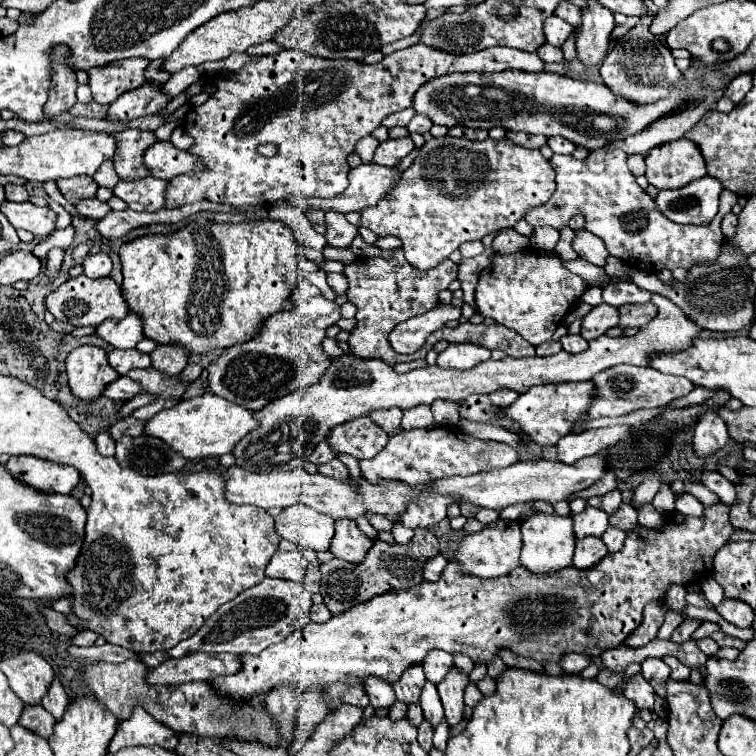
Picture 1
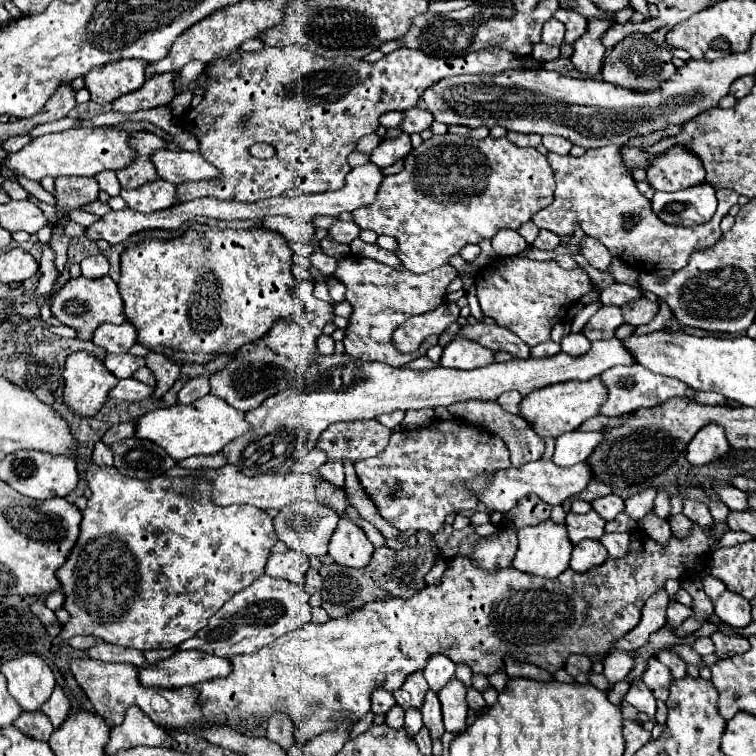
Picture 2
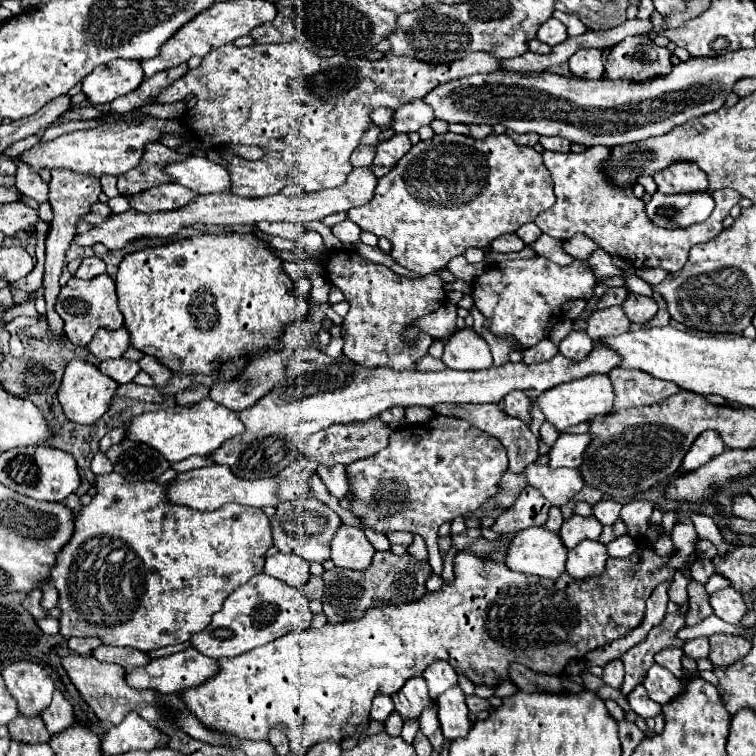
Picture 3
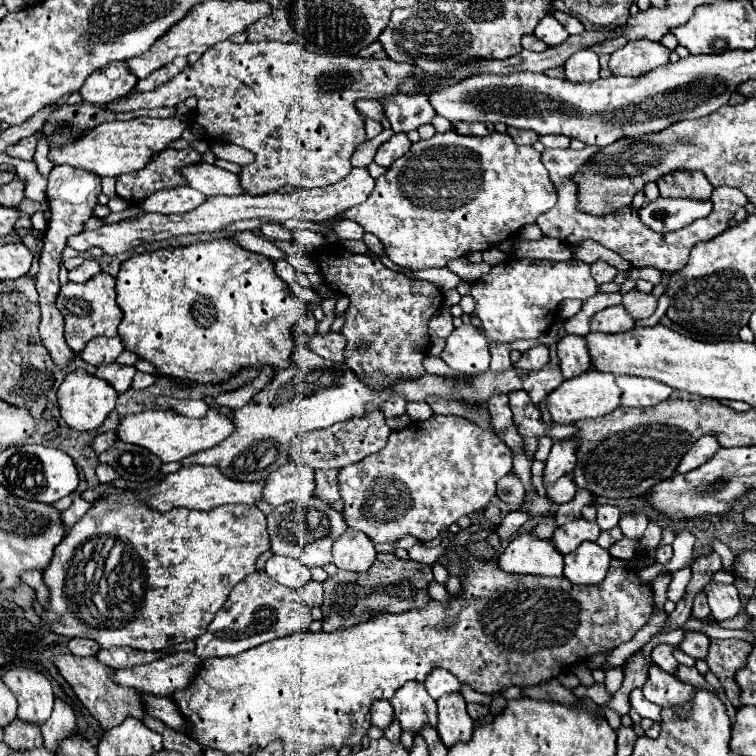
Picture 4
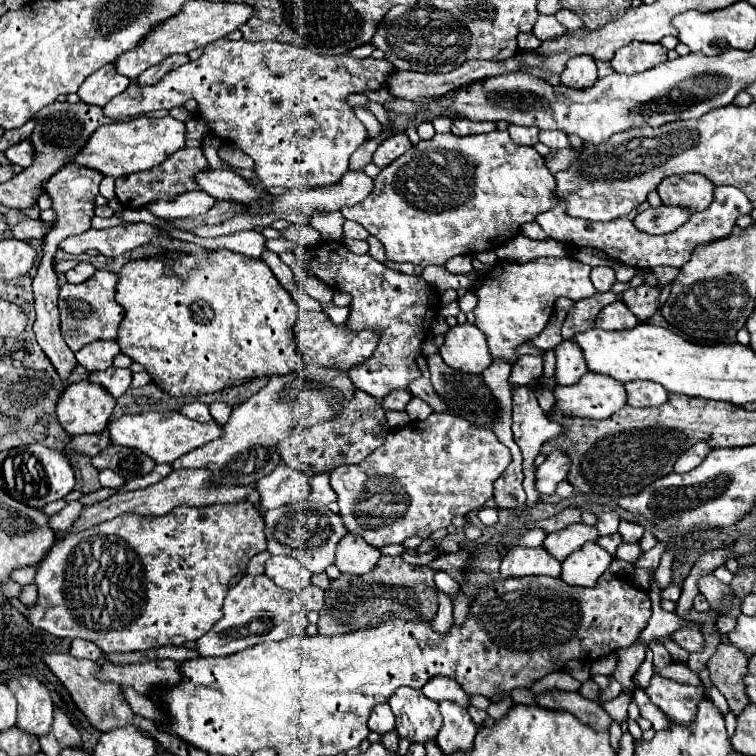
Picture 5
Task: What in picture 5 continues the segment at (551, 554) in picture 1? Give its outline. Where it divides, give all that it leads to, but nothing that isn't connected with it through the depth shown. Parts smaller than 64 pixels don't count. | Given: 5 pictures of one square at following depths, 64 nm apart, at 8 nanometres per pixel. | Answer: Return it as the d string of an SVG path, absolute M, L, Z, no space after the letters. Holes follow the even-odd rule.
M512 546L500 564L502 576L534 576L534 574L546 574L546 576L560 576L562 562L552 558L550 552L544 552L542 546L538 548L526 548L526 546Z

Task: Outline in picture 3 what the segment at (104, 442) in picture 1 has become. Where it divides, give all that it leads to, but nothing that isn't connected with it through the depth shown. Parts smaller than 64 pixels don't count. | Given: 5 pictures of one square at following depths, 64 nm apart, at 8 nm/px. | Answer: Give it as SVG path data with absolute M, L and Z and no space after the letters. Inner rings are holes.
M98 450L96 456L92 458L92 472L94 474L108 474L108 472L112 472L110 460L108 460L108 456L102 450Z

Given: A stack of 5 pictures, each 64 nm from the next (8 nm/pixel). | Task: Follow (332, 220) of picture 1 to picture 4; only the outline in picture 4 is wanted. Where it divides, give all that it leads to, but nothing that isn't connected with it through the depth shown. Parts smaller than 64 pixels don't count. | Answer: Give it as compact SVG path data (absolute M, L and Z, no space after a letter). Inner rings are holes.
M346 218L340 220L340 222L336 222L332 230L334 230L334 234L340 240L362 240L362 234L364 234L364 230L362 230L360 224L356 224L352 220L346 220Z

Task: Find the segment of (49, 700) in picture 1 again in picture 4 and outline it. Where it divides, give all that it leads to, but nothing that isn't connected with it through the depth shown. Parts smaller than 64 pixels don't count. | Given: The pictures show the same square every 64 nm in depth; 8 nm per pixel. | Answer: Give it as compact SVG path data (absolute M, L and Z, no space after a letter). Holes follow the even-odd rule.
M56 698L54 700L54 710L52 716L42 724L42 734L44 734L44 746L54 752L56 744L74 734L76 732L76 716L74 710L70 708L70 704L66 704L64 700Z

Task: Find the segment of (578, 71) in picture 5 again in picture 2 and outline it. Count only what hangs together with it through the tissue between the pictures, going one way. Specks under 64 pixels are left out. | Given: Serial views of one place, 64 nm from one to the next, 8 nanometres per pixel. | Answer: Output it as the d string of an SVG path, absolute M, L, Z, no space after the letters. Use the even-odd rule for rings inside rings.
M590 18L588 28L584 36L580 36L574 44L572 62L580 72L586 74L598 74L602 68L602 58L606 54L606 48L602 44L602 36L612 28L612 22L606 18Z

